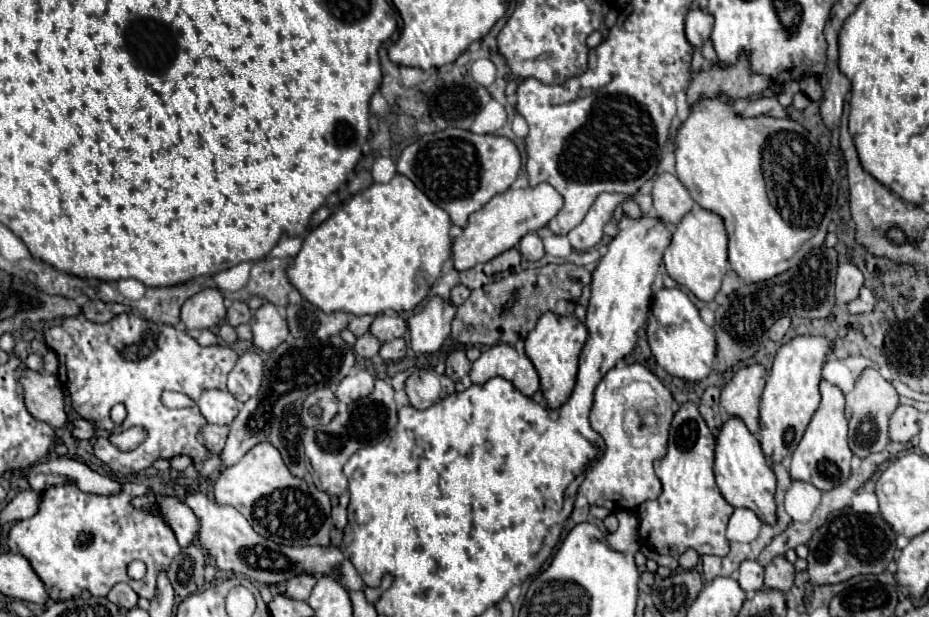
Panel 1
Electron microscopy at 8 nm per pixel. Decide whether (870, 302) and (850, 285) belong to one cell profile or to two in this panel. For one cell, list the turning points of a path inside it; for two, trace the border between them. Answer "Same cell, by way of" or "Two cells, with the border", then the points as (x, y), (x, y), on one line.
Two cells, with the border (847, 305), (850, 301), (857, 299), (860, 289), (867, 285)

